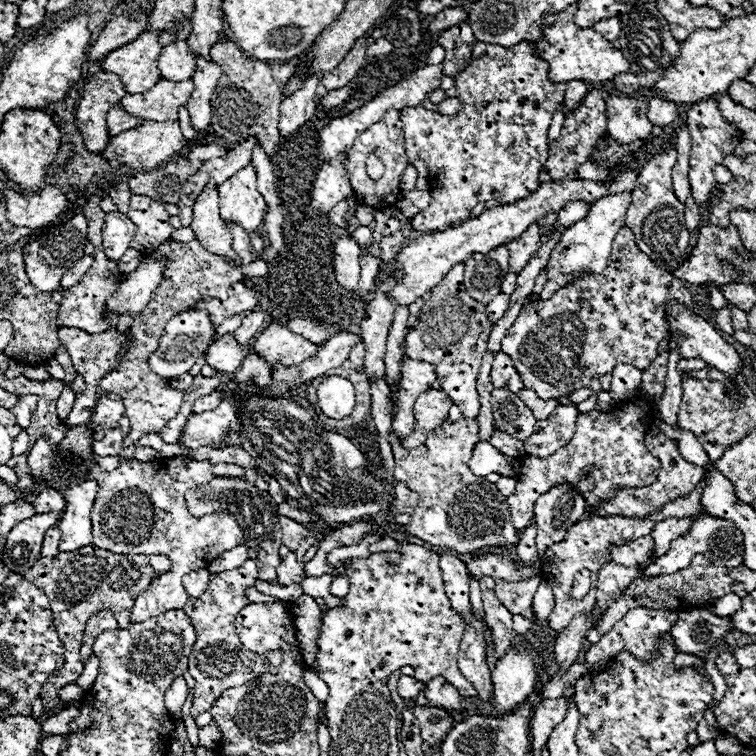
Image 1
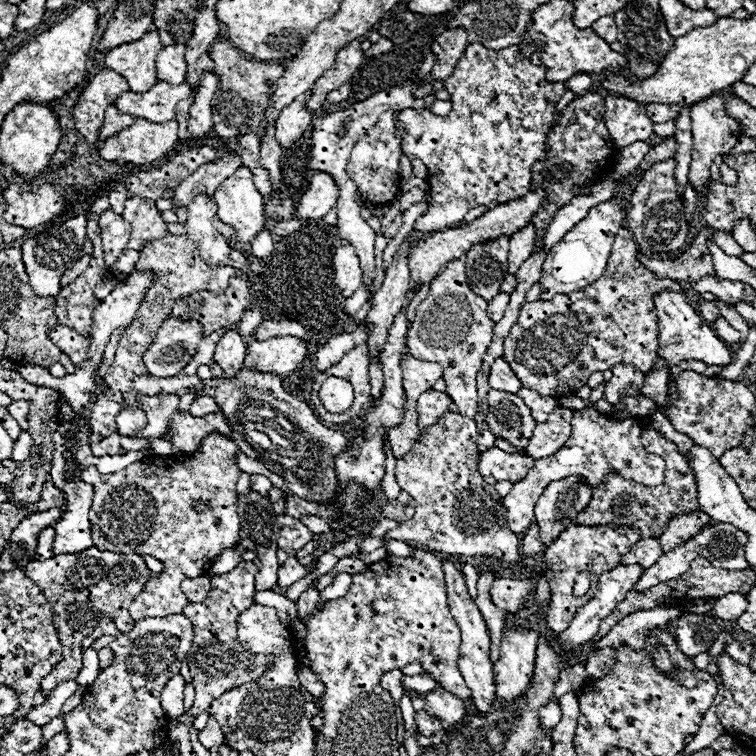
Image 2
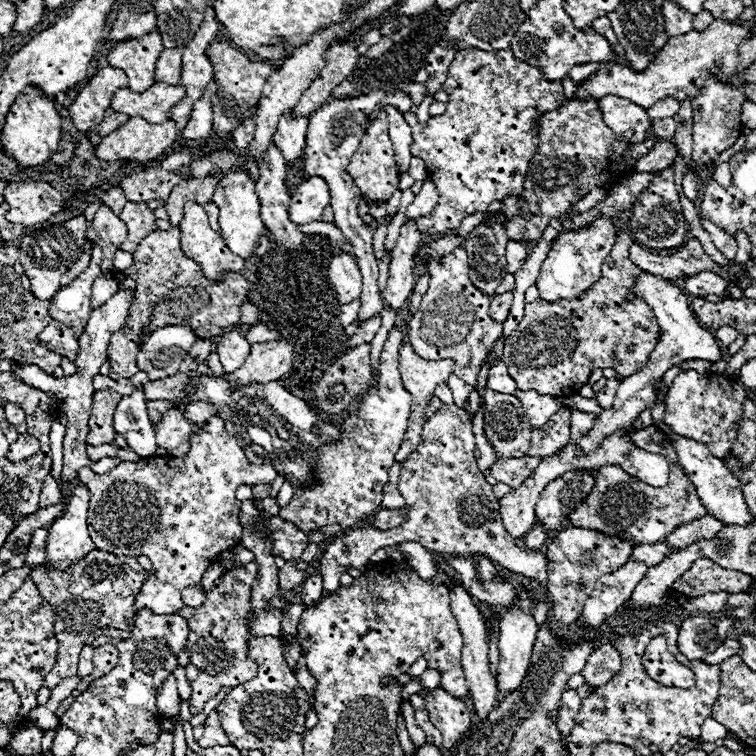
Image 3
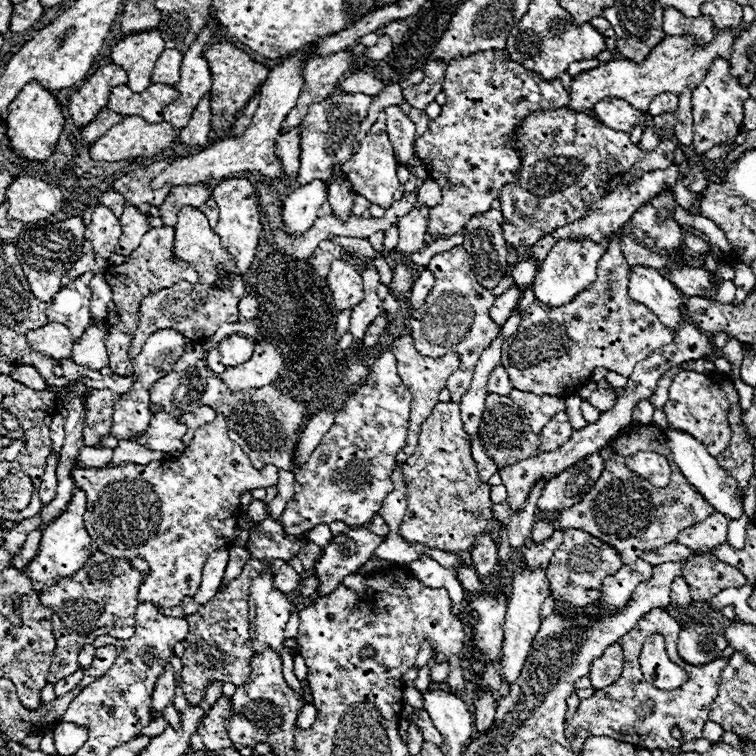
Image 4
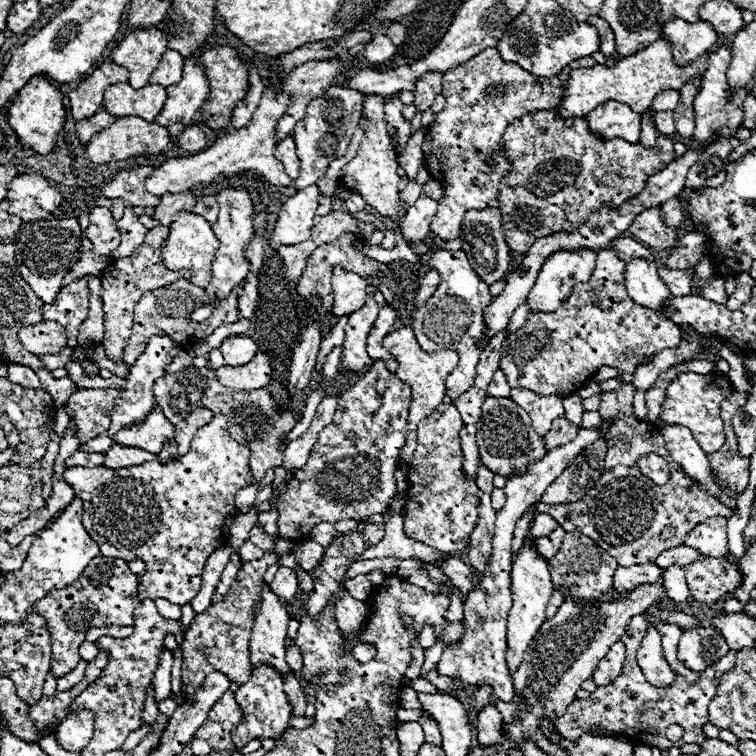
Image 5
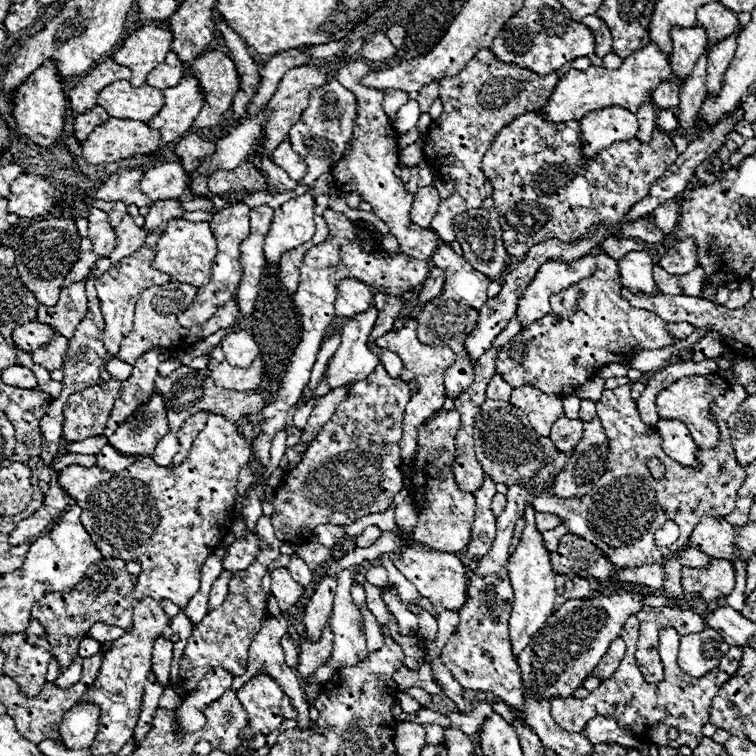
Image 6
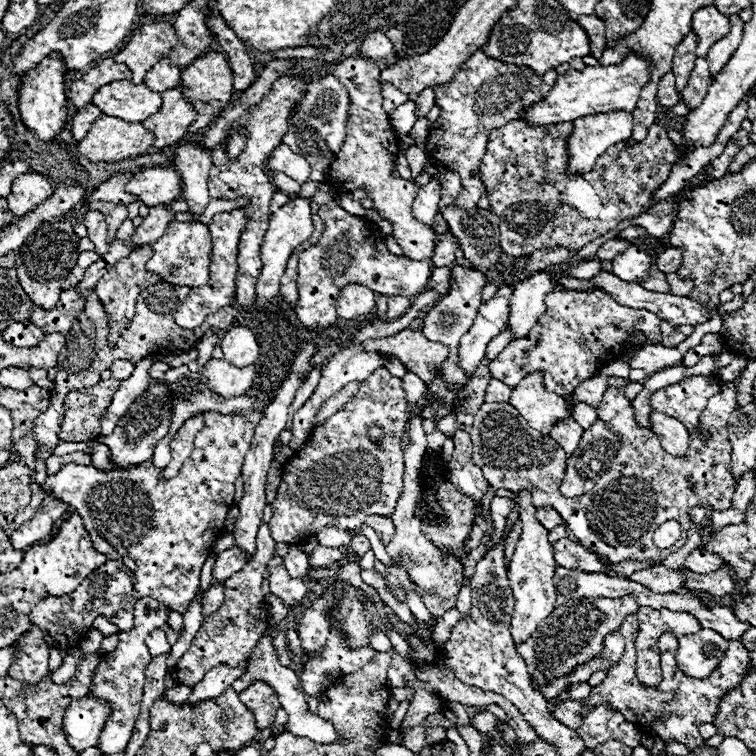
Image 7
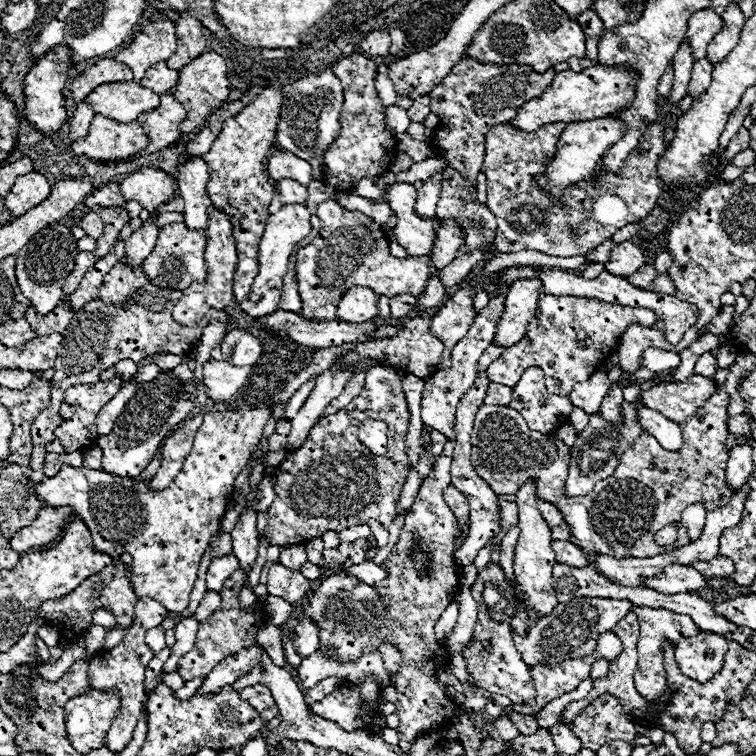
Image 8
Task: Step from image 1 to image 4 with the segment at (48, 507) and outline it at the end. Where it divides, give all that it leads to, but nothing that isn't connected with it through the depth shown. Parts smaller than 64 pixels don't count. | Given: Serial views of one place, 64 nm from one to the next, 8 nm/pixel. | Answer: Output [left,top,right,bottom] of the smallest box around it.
[38,450,58,504]

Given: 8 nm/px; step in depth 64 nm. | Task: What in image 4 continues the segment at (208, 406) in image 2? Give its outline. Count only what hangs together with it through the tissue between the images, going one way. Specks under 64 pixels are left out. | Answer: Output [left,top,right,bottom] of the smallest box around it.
[180,406,216,448]

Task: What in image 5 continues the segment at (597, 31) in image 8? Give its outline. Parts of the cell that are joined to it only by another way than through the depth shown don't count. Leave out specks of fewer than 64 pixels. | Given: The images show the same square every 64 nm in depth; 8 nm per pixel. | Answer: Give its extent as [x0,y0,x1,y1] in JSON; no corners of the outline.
[586,16,614,56]

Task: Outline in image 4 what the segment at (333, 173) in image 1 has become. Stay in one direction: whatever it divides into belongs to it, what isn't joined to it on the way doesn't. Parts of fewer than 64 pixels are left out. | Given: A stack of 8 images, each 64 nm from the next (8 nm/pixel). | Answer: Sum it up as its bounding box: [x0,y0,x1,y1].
[282,180,326,236]

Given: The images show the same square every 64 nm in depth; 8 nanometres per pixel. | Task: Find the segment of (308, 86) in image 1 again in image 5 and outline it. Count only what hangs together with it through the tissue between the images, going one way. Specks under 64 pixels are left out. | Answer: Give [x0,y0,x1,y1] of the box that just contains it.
[274,136,300,180]

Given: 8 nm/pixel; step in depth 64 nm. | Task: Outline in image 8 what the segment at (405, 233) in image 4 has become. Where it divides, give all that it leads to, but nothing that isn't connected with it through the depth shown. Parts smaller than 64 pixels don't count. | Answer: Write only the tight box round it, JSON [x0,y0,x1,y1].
[416,170,442,218]

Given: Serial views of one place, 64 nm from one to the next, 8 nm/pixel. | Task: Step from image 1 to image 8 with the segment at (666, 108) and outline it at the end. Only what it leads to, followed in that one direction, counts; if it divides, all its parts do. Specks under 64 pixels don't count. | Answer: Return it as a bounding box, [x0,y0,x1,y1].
[658,64,674,96]

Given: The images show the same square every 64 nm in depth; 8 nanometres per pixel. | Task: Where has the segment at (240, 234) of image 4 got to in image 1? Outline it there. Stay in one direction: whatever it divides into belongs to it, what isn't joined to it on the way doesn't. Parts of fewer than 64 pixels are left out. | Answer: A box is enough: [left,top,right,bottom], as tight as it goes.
[218,164,266,232]

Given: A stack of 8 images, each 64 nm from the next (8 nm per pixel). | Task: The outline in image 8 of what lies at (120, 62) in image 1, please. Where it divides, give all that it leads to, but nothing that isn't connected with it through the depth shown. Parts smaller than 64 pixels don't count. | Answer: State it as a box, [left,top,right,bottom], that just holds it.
[114,22,176,82]

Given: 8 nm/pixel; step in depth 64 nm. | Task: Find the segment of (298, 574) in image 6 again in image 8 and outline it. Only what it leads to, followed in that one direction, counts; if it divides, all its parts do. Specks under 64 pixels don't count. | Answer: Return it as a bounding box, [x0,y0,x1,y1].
[278,546,306,570]

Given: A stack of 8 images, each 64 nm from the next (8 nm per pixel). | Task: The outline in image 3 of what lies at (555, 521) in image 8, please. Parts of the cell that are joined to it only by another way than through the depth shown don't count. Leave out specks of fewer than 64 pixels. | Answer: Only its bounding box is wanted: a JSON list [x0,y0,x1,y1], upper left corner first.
[524,522,548,548]

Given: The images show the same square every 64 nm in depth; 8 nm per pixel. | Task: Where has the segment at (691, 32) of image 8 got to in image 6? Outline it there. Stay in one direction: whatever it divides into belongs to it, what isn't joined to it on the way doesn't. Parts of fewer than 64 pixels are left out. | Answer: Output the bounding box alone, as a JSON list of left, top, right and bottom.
[696,2,738,46]

